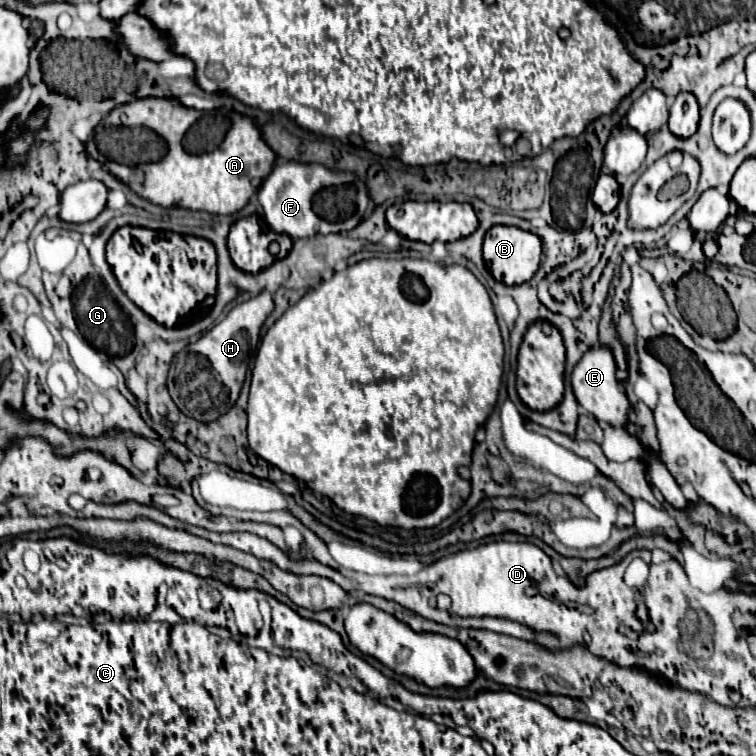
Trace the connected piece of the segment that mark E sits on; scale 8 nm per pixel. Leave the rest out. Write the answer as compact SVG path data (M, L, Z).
M600 344L596 348L590 348L590 352L582 356L582 360L574 366L574 372L572 372L572 390L578 404L584 410L588 410L598 422L628 430L630 418L634 414L634 406L616 378L616 362L614 362L614 352L610 346Z

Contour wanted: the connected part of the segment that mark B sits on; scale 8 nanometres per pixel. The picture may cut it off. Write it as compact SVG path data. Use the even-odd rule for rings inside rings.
M492 226L486 232L484 262L490 270L490 274L498 282L504 282L508 286L524 284L526 280L530 280L538 272L540 260L542 260L542 240L536 234L516 228L516 226Z

